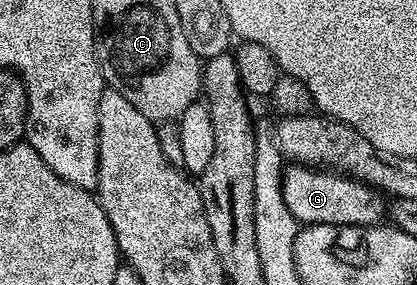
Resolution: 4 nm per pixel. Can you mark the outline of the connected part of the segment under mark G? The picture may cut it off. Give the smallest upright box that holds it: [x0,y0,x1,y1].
[281,163,387,226]

